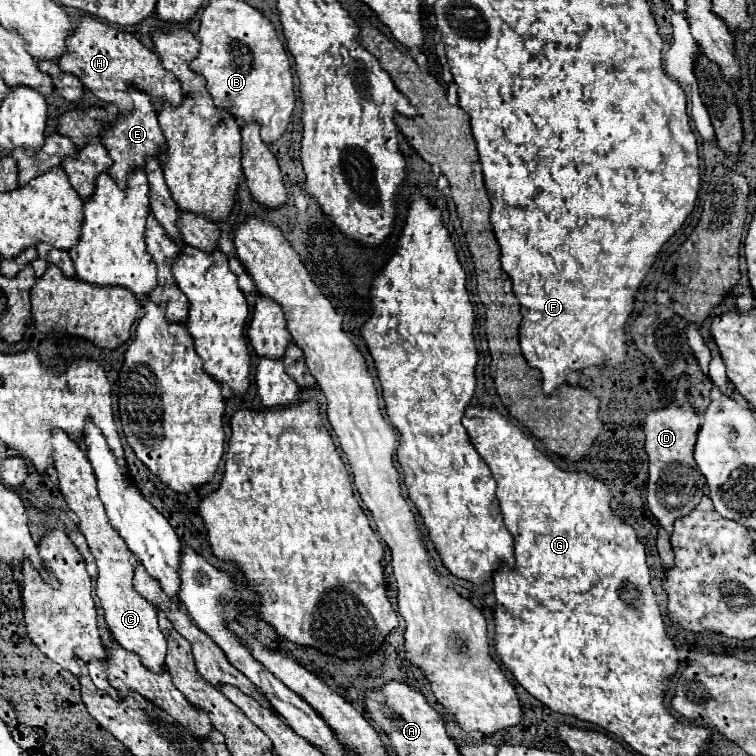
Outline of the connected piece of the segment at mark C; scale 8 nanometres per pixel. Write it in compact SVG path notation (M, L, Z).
M52 429L52 447L54 447L54 469L56 469L56 475L60 481L60 491L66 499L70 511L76 513L78 527L84 533L90 553L98 565L96 593L98 593L102 609L104 609L106 625L108 625L112 637L124 649L138 653L142 663L148 669L158 671L166 657L166 639L158 627L156 611L152 609L152 605L148 605L148 601L144 601L144 597L140 597L140 593L136 593L136 589L132 585L134 559L132 559L128 547L124 545L124 541L120 539L120 535L116 535L116 529L112 529L108 515L104 513L104 503L98 497L96 477L90 467L90 461L82 453L78 443L74 439L70 439L68 433L64 433L64 429Z

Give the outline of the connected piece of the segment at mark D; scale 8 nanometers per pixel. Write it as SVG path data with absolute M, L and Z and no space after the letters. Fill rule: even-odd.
M668 405L656 409L646 415L644 435L646 435L646 453L650 457L650 477L648 477L648 509L656 517L656 521L672 533L672 523L684 515L688 515L698 503L704 493L708 493L708 485L696 463L692 459L692 449L696 443L696 433L700 429L700 415L692 405Z

